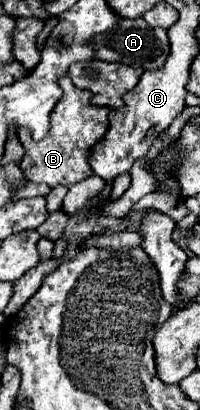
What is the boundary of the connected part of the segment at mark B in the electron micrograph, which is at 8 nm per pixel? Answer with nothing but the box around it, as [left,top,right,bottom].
[17,76,109,188]

